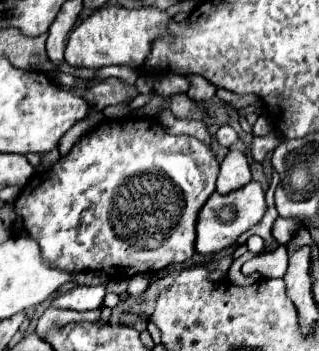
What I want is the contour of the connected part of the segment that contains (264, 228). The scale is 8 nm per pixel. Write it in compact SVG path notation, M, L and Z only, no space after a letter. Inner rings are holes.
M274 170L271 184L266 192L266 202L268 205L267 212L265 213L262 220L257 225L255 225L254 227L243 233L237 239L237 241L233 245L231 245L231 248L245 244L247 239L252 235L260 236L265 242L276 242L275 238L273 238L271 234L271 228L273 226L273 222L278 216L278 212L275 208L274 193L279 183L280 183L280 176Z

